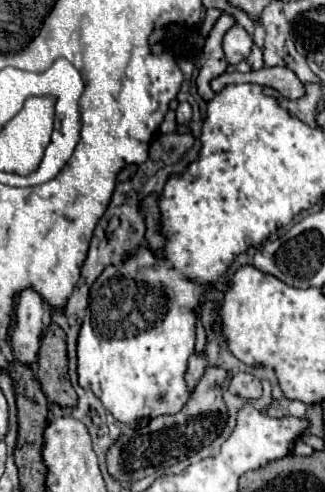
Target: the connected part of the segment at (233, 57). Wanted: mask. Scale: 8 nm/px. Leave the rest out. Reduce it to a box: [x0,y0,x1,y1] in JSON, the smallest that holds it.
[223,24,251,64]

